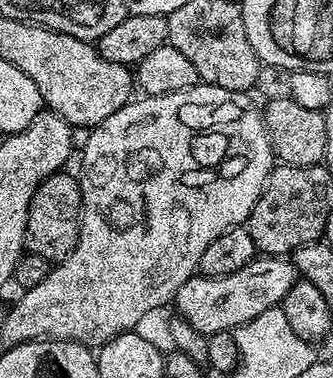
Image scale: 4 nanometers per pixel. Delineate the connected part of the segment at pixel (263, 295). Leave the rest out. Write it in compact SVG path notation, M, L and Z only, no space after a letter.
M278 256L257 257L242 266L235 273L206 276L192 275L181 289L177 289L173 300L178 318L189 321L193 329L203 335L225 333L255 319L263 311L282 304L291 287L299 280L299 274L292 260Z

